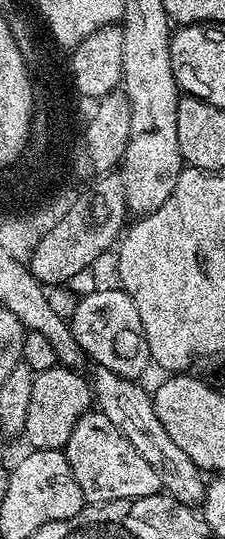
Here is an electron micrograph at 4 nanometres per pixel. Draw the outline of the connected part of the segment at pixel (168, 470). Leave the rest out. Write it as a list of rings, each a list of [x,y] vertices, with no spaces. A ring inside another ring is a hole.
[[[99,366],[93,367],[92,376],[90,375],[90,383],[92,385],[92,394],[94,397],[95,405],[97,409],[104,413],[106,418],[109,418],[118,430],[120,430],[123,436],[134,450],[138,451],[138,454],[142,455],[142,458],[153,467],[158,473],[161,489],[169,496],[189,506],[199,505],[203,499],[205,490],[207,488],[205,477],[202,470],[196,463],[191,461],[189,457],[173,441],[171,441],[170,434],[163,428],[162,422],[158,419],[158,414],[154,411],[152,392],[149,389],[144,389],[140,382],[136,380],[128,380],[125,376],[119,376],[114,374],[114,370],[106,370]]]

